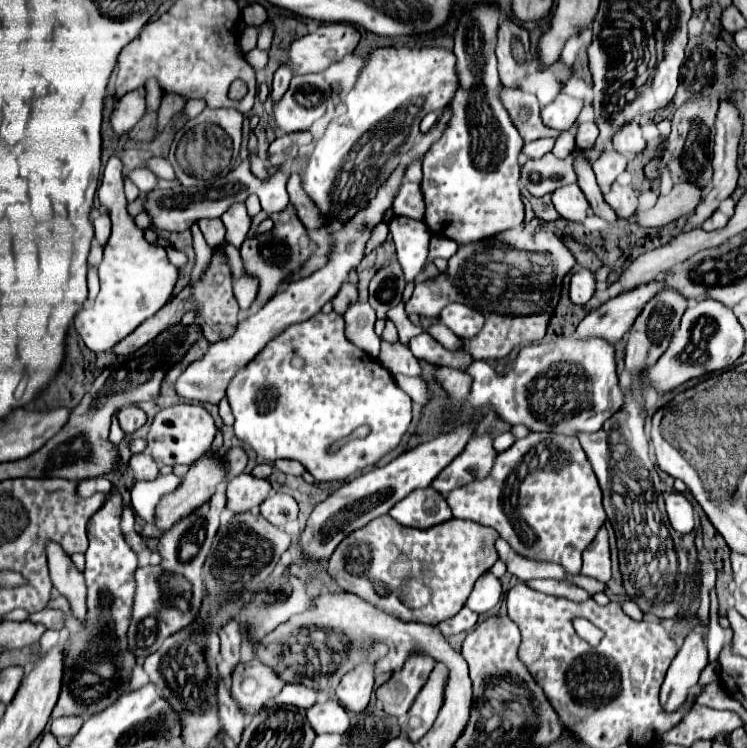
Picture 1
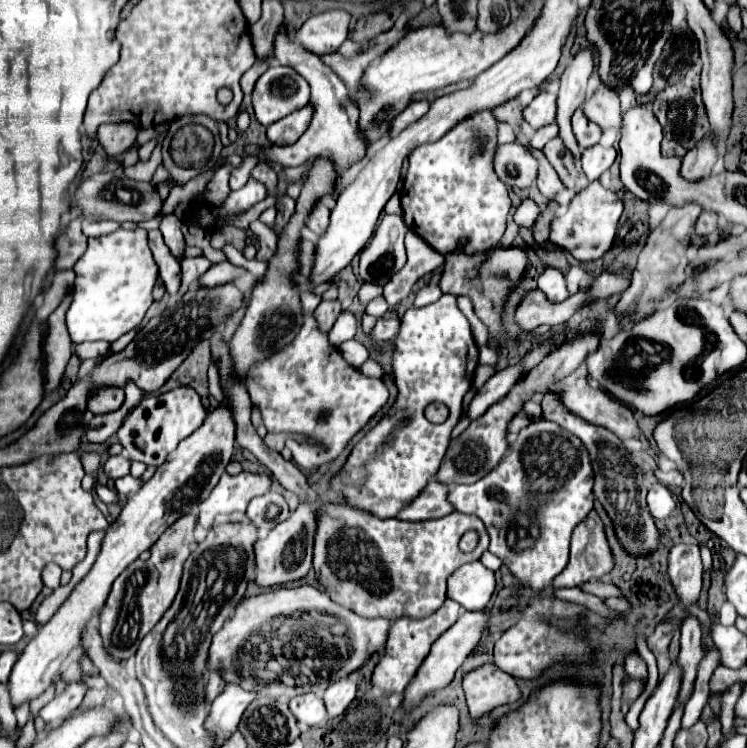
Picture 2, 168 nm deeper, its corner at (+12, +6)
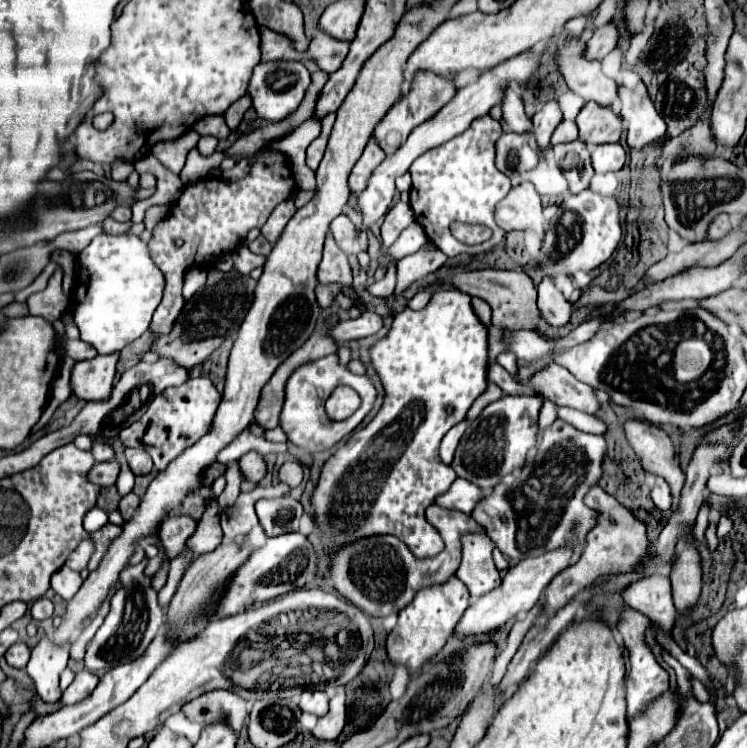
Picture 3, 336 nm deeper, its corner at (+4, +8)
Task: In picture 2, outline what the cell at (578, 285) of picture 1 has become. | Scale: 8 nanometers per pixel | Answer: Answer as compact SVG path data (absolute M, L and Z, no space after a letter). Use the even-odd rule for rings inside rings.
M558 268L544 270L544 274L538 278L538 290L544 292L552 302L562 302L570 296L566 288L566 274Z

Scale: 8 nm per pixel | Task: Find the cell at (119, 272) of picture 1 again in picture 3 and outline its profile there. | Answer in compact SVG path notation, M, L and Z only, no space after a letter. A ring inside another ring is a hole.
M98 234L80 254L80 272L78 276L78 288L74 290L74 320L80 328L80 338L94 346L100 356L108 356L114 352L120 352L124 346L128 346L132 340L140 338L152 320L152 314L156 306L162 300L164 292L164 276L152 262L146 244L132 234L120 234L120 236L108 236Z

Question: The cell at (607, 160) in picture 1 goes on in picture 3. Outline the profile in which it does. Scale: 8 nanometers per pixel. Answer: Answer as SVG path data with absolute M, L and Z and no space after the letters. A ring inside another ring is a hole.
M598 144L592 150L592 166L598 174L618 172L624 166L626 152L620 144Z

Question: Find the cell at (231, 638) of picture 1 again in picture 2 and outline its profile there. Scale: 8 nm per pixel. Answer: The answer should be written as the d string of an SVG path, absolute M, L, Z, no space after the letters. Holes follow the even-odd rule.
M210 670L208 672L208 702L212 702L222 690L224 690L226 682L220 676L220 670Z

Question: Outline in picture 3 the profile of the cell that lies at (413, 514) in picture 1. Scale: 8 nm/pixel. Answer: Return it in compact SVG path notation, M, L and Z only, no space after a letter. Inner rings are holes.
M456 478L456 482L450 486L450 490L446 494L442 494L440 498L436 498L436 504L470 514L482 498L484 498L484 492L476 484L472 484L464 478Z

